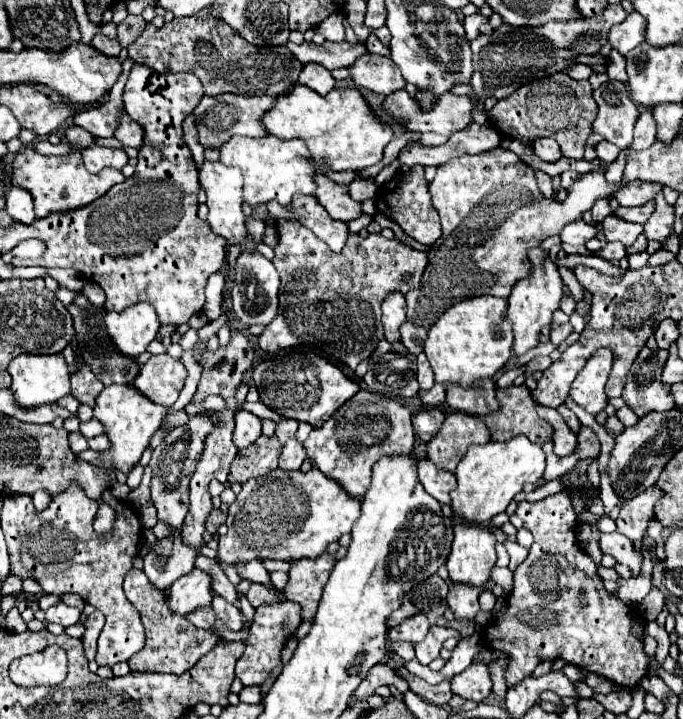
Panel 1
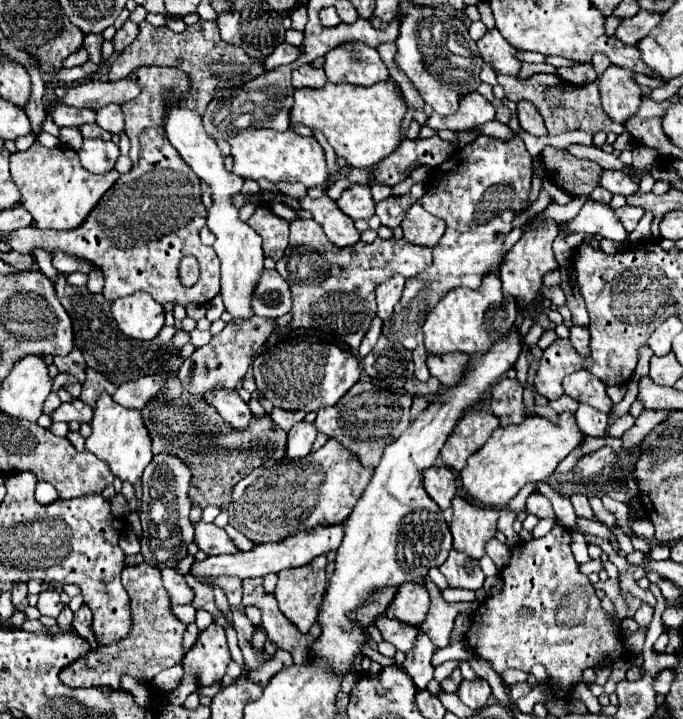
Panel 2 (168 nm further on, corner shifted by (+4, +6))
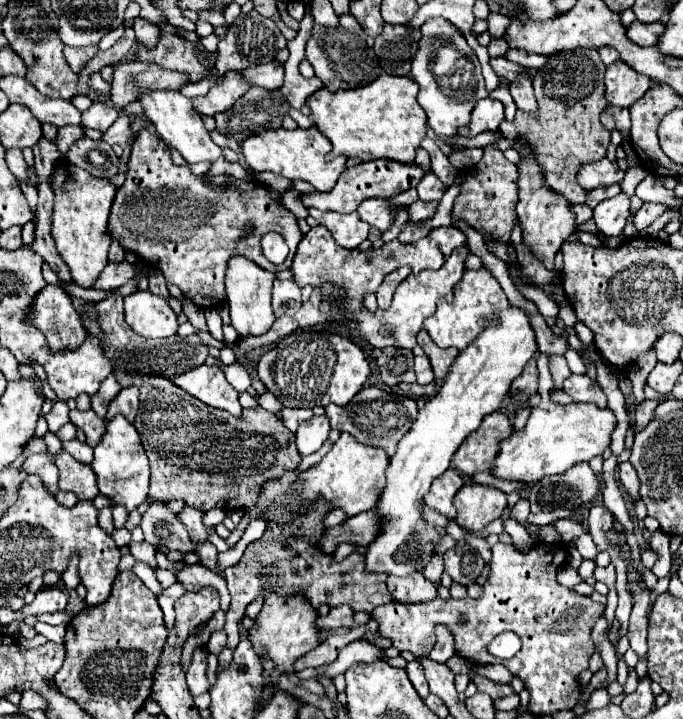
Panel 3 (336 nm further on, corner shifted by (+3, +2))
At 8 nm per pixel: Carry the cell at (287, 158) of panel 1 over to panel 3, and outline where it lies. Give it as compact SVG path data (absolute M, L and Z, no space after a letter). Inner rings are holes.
M314 127L314 129L296 129L296 131L288 131L288 129L278 129L278 131L266 131L262 135L254 135L250 139L246 139L244 143L240 143L242 147L242 155L246 165L254 171L254 173L262 173L262 171L270 171L274 175L282 175L286 179L302 179L308 181L316 187L316 191L330 191L340 173L346 169L346 157L336 157L332 153L332 145L330 141Z

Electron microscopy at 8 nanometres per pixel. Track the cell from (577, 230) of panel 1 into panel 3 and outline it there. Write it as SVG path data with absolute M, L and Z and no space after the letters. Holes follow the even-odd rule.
M624 193L612 197L612 199L604 199L594 207L592 219L598 227L598 231L606 237L622 237L624 235L624 227L628 221L630 213L630 197L626 197Z

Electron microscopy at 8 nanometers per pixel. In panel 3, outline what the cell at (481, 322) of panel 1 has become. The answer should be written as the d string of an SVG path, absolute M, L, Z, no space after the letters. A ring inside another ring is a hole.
M484 267L478 271L466 271L462 281L454 289L452 301L438 301L436 313L424 321L424 329L428 331L428 335L432 337L432 341L438 347L442 349L456 347L458 351L462 351L478 337L478 333L484 331L488 323L496 323L498 311L508 309L508 307L510 303L504 291L500 289L498 281Z

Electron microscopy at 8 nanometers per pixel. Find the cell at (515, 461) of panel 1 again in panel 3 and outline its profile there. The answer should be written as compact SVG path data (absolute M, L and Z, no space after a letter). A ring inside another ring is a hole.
M550 395L542 397L540 405L532 409L522 431L512 431L506 441L500 441L500 451L490 469L492 477L502 481L536 483L546 475L566 473L580 461L590 461L602 455L610 445L610 435L616 427L616 417L610 409L600 409L592 403L556 405Z

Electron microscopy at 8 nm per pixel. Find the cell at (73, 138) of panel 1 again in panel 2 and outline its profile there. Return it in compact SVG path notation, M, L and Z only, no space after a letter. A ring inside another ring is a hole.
M87 123L87 125L83 125L83 127L81 127L81 133L83 133L83 137L101 137L101 139L111 139L111 133L105 131L105 129L101 129L101 127L95 125L95 123Z

